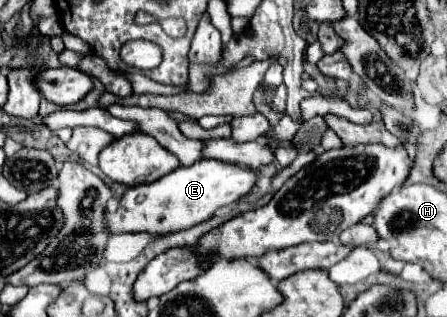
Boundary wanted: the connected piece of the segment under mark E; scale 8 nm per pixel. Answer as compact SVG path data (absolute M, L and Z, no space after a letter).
M201 159L189 167L177 167L169 175L155 183L129 189L119 201L115 213L107 213L107 229L111 233L147 231L153 235L169 235L181 229L189 229L201 221L213 217L221 207L227 207L245 197L255 185L255 171L235 163L223 163L219 159Z

